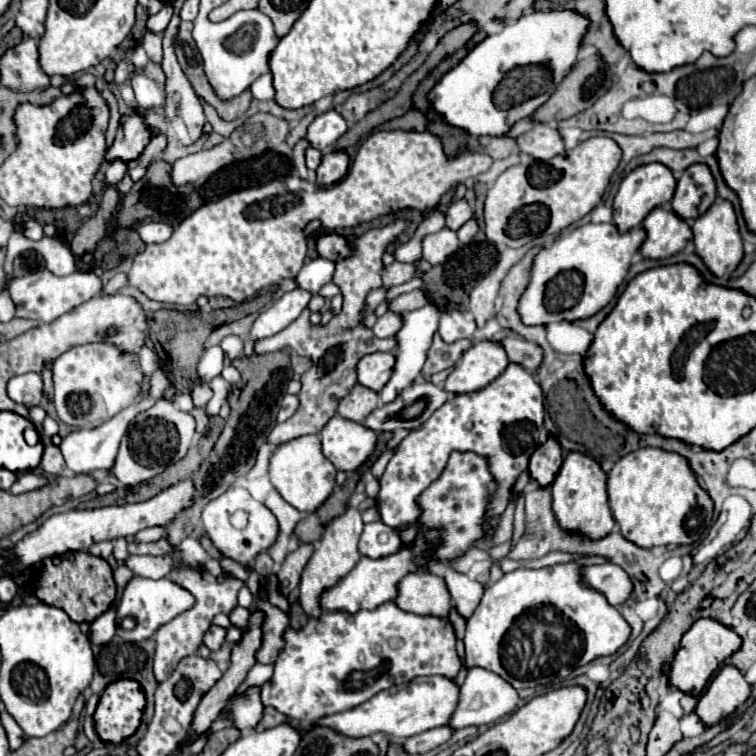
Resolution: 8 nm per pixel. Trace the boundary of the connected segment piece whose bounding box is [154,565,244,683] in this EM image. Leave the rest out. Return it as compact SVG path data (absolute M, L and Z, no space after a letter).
M176 567L170 571L170 579L180 585L182 589L190 591L196 599L194 607L190 607L188 611L176 615L172 621L168 621L166 625L162 625L156 635L156 655L154 655L154 677L158 683L166 681L170 677L170 673L176 669L176 663L188 655L194 655L198 651L198 647L202 645L202 635L204 631L212 625L214 615L218 613L230 613L238 603L236 603L236 593L238 589L244 585L242 581L234 579L234 577L222 577L222 581L218 577L212 577L206 569L194 569L194 567Z

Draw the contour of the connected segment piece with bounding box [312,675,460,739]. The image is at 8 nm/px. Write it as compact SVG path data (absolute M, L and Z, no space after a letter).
M440 675L434 677L416 677L408 683L394 685L386 691L380 691L372 699L364 701L362 705L334 713L328 717L322 717L312 723L312 727L328 727L336 733L342 733L346 737L358 739L358 737L370 737L374 733L386 733L390 737L412 737L416 733L436 729L448 723L452 711L456 709L460 689L450 679L440 679Z

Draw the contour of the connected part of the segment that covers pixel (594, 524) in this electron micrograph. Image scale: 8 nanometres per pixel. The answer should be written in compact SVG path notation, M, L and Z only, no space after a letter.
M568 455L560 473L550 485L550 493L552 511L562 531L580 533L588 539L602 539L614 529L606 495L606 473L600 471L600 465L594 459L588 459L586 455Z

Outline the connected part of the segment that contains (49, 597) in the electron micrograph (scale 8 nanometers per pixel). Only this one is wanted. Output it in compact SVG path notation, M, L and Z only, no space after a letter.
M68 551L64 555L44 559L44 563L40 563L38 567L38 575L32 581L30 589L36 599L40 599L46 605L64 609L68 617L76 623L92 623L116 599L116 583L110 565L104 559L82 551Z

